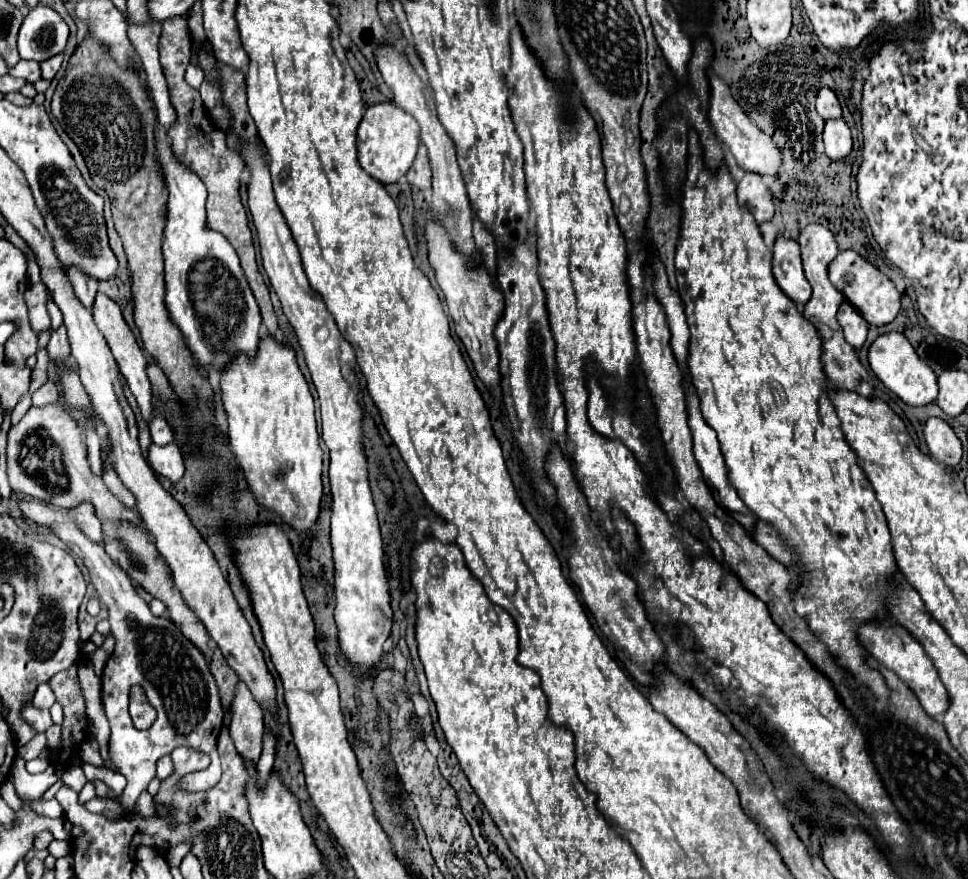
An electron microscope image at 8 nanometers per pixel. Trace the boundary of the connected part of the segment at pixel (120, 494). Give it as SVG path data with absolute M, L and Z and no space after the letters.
M107 470L105 474L103 474L103 482L107 484L107 488L125 504L125 506L129 506L129 508L135 508L135 496L123 486L123 482L119 480L119 476L117 476L117 472L115 470Z

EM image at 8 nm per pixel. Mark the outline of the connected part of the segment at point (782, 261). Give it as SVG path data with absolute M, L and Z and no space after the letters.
M777 236L773 246L773 276L779 288L799 306L811 298L811 286L803 276L799 244L791 238Z

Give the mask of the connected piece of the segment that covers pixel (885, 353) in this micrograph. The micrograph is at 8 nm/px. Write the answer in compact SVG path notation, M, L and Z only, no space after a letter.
M899 332L879 336L869 348L869 366L887 390L897 394L909 406L925 406L937 398L937 376L929 364L919 360L909 340Z

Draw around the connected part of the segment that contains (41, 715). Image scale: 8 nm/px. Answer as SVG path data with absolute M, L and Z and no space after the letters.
M27 702L23 708L21 708L21 718L35 730L35 732L45 732L53 720L49 716L49 710L43 710L43 708L35 708L33 702Z

